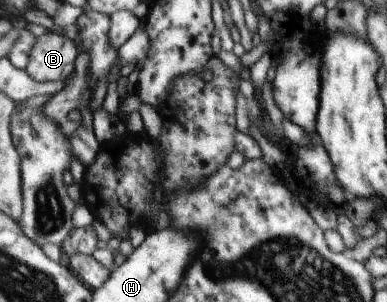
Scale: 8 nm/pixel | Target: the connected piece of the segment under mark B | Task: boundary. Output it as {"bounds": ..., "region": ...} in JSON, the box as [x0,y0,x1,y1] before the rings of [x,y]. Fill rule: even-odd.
{"bounds":[26,32,81,84],"region":[[[47,32],[37,37],[26,70],[38,82],[61,80],[66,84],[80,68],[81,52],[77,41],[60,33]]]}

